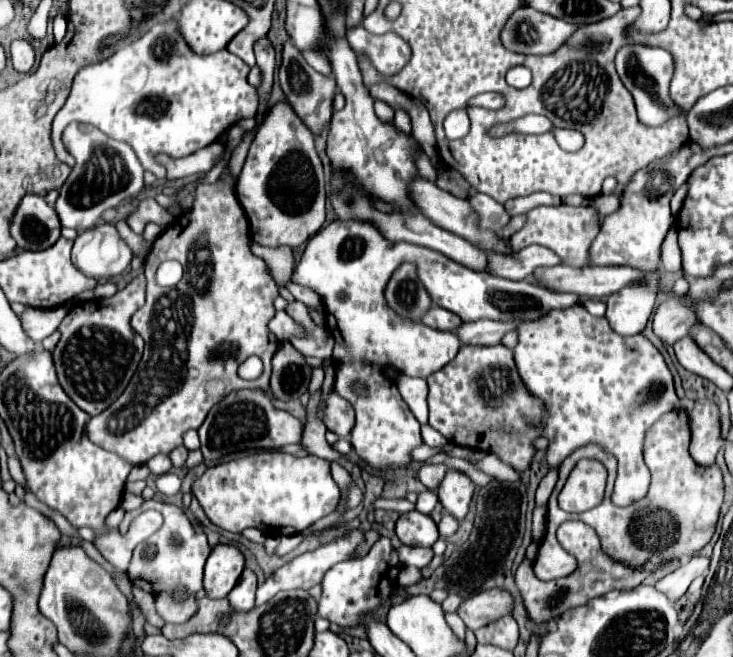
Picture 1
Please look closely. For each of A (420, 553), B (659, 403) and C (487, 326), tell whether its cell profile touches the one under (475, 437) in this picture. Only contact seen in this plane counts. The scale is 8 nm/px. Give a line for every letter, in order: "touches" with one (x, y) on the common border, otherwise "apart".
A: apart
B: touches (525, 388)
C: touches (480, 346)

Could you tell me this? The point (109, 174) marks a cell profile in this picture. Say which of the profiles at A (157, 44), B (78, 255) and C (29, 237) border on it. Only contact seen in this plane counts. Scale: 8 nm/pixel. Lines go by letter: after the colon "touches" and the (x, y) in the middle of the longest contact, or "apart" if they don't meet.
A: touches (101, 131)
B: touches (89, 228)
C: touches (58, 216)

